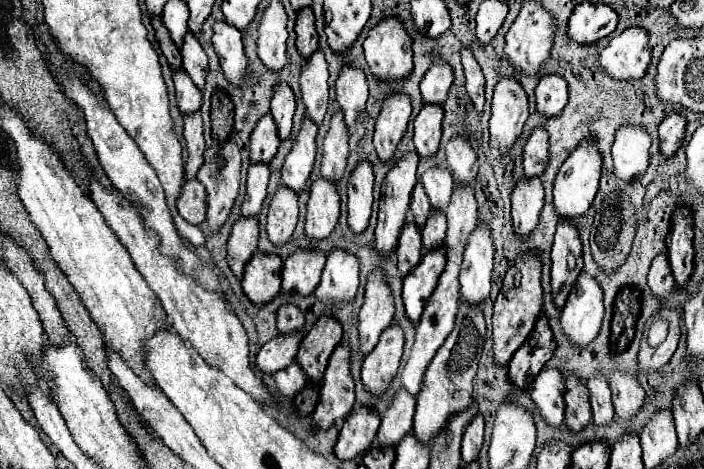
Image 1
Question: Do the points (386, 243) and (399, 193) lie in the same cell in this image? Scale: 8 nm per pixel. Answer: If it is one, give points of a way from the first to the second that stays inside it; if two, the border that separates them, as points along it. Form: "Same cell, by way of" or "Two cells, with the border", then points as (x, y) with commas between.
Same cell, by way of (395, 218)

